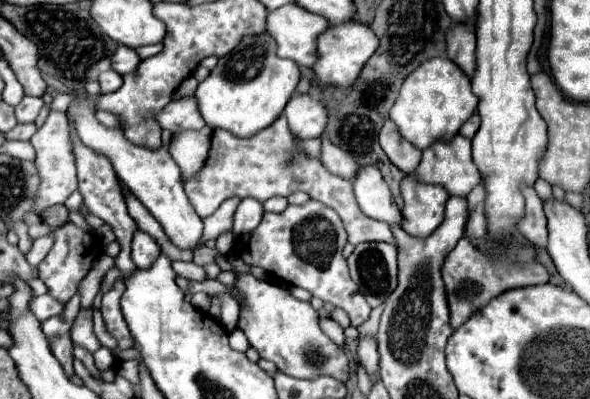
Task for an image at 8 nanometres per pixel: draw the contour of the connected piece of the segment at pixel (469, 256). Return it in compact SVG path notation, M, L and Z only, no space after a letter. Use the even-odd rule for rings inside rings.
M467 237L459 239L455 249L447 255L447 261L443 265L443 281L447 287L449 295L449 309L451 309L451 327L457 329L463 325L475 311L479 311L487 301L497 297L499 293L513 289L513 287L527 287L527 285L541 285L549 281L547 269L537 263L525 263L525 267L513 265L513 263L503 263L503 261L491 261L489 255L481 253ZM505 281L505 287L503 287Z

